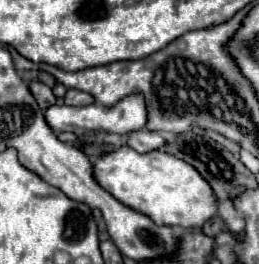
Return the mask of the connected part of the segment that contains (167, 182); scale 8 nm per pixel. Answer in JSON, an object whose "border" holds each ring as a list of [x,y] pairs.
{"border":[[[120,147],[94,165],[94,177],[120,203],[148,215],[156,225],[200,229],[216,217],[216,197],[210,185],[202,181],[202,175],[192,165],[170,157],[166,151],[142,155],[130,147]]]}

